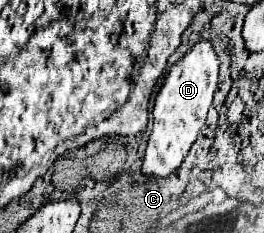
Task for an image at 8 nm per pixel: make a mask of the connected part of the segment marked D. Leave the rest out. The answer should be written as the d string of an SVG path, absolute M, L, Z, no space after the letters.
M210 41L196 43L190 53L174 67L170 67L164 87L154 101L154 127L142 159L142 173L152 177L170 177L180 169L184 157L194 145L200 129L204 127L208 107L212 105L214 91L218 89L218 59Z

